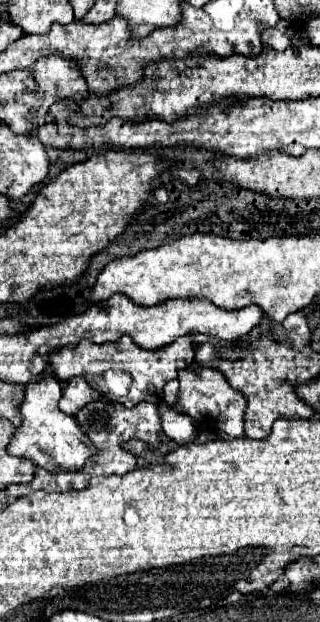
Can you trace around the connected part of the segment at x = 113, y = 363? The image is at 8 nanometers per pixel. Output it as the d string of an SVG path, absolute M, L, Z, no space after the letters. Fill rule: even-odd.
M120 337L118 341L108 341L96 345L92 341L82 339L78 345L66 345L66 349L58 349L58 353L50 353L50 367L60 381L70 381L72 377L84 377L86 383L92 385L100 395L110 401L118 401L124 407L134 407L140 401L160 403L162 387L166 381L176 379L176 371L184 369L194 361L194 345L190 337L178 337L170 345L156 349L156 355L140 349L130 337Z

